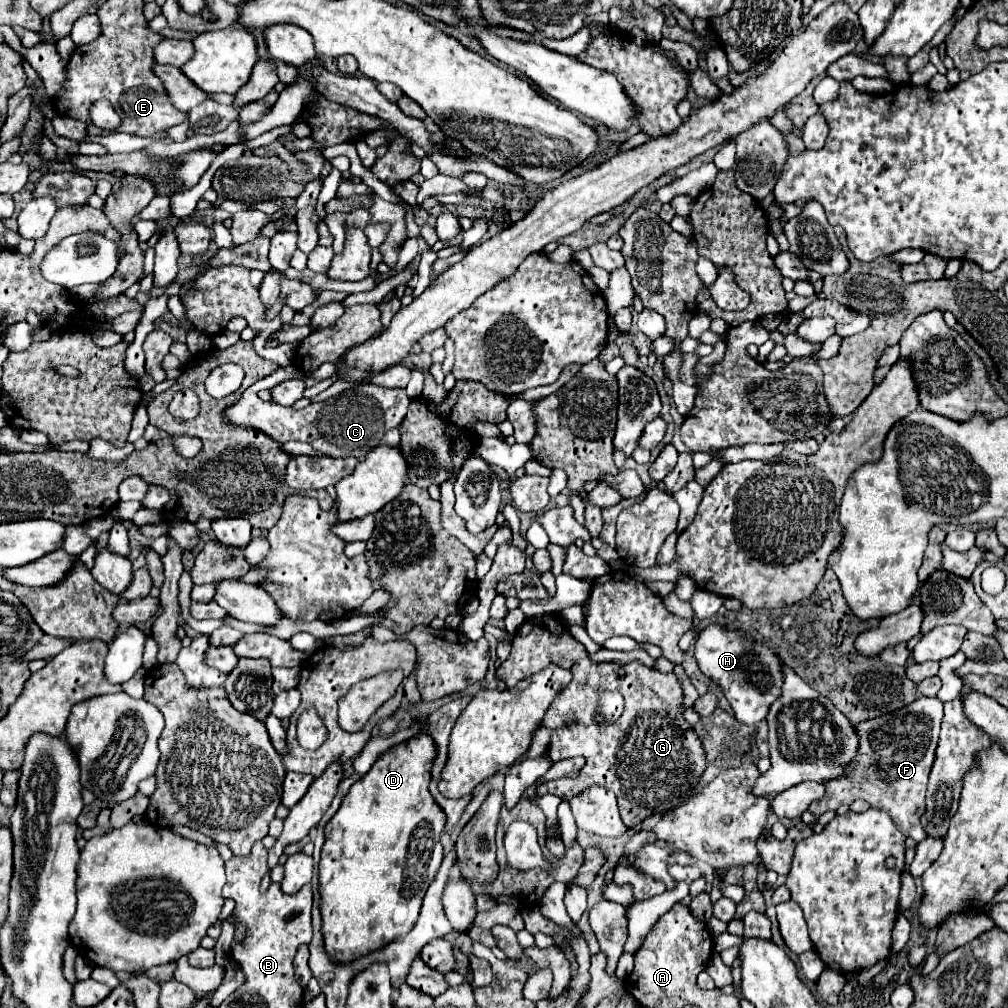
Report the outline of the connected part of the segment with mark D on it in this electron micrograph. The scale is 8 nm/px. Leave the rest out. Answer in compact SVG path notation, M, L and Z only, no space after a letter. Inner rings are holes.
M427 720L421 722L423 728L417 736L393 746L389 750L391 756L379 756L371 770L351 786L337 814L325 826L325 844L319 862L319 894L327 954L337 962L351 962L407 934L415 926L423 894L441 866L441 834L445 832L447 816L429 792L435 740L425 732Z

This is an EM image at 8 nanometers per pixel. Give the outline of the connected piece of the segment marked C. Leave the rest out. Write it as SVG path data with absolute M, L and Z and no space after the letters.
M295 365L279 367L243 392L243 396L239 398L241 404L235 402L227 406L227 412L223 412L223 416L233 426L247 426L251 430L259 430L269 438L275 438L277 442L299 440L311 444L317 452L327 454L331 458L355 456L357 460L363 460L375 446L379 446L389 428L401 424L411 402L403 388L383 388L375 384L359 384L333 398L327 398L325 402L309 404L303 410L285 408L275 402L263 402L256 394L261 389L268 389L285 380L303 376L304 374Z

